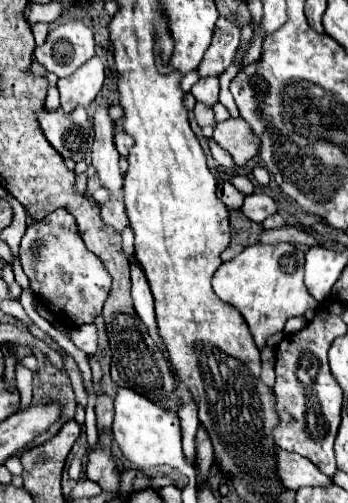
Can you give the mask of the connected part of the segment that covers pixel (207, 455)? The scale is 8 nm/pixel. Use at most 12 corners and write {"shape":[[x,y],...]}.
{"shape":[[203,426],[197,432],[201,476],[213,466],[213,444]]}

